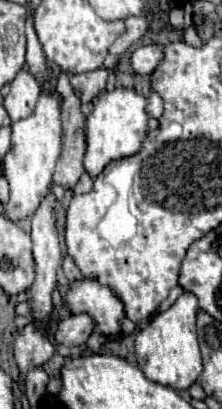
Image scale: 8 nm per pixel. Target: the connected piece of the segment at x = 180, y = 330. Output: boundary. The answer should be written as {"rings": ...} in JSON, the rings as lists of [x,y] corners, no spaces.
{"rings":[[[182,293],[176,303],[156,315],[146,329],[142,329],[136,337],[136,359],[146,379],[156,381],[160,385],[168,385],[174,391],[184,391],[202,373],[202,355],[196,341],[196,311],[198,301],[190,293]]]}

